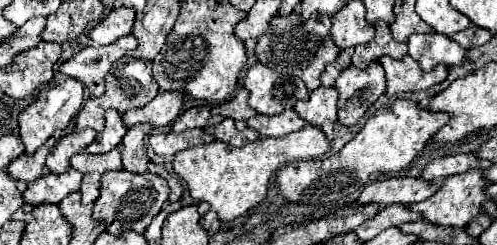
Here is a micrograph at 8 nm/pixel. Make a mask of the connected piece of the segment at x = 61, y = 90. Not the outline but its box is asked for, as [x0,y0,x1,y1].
[19,79,83,153]

